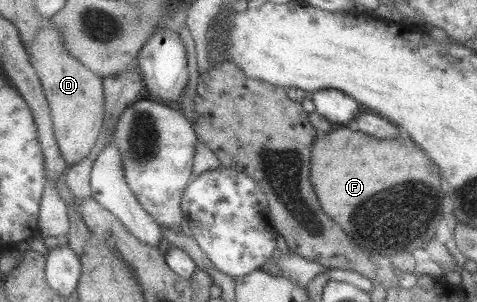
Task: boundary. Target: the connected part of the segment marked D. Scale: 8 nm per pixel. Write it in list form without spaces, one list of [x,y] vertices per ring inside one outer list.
[[[45,22],[30,43],[29,62],[40,80],[52,120],[57,148],[67,168],[77,165],[96,146],[104,119],[102,78],[85,68],[65,49],[55,27]]]

